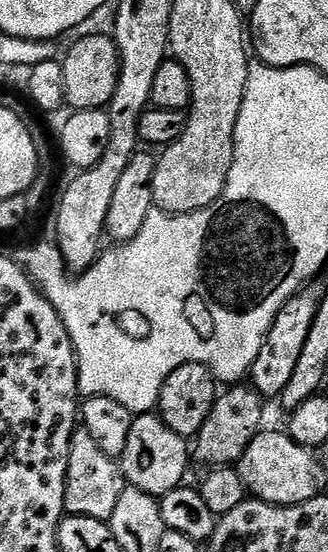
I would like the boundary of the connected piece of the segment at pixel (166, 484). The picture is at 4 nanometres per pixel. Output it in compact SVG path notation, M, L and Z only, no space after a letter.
M157 414L135 415L132 430L128 430L128 446L124 446L124 454L120 457L122 475L127 485L161 498L183 487L186 467L191 464L192 448L187 437L176 434L176 430L168 427Z

